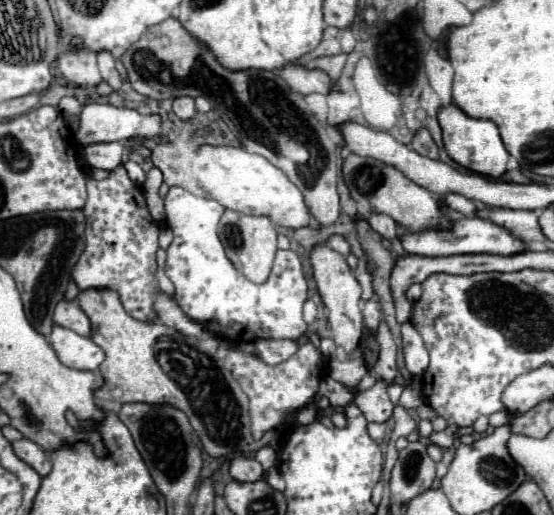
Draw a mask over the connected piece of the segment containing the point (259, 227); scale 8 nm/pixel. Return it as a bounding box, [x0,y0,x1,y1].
[218,211,278,283]

